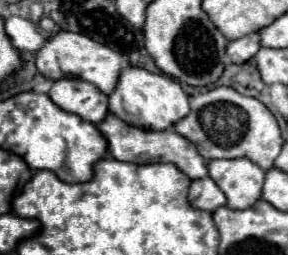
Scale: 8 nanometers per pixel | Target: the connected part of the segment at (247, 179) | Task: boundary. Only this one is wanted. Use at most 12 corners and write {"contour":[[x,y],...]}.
{"contour":[[211,159],[229,209],[249,209],[265,171],[249,159]]}

